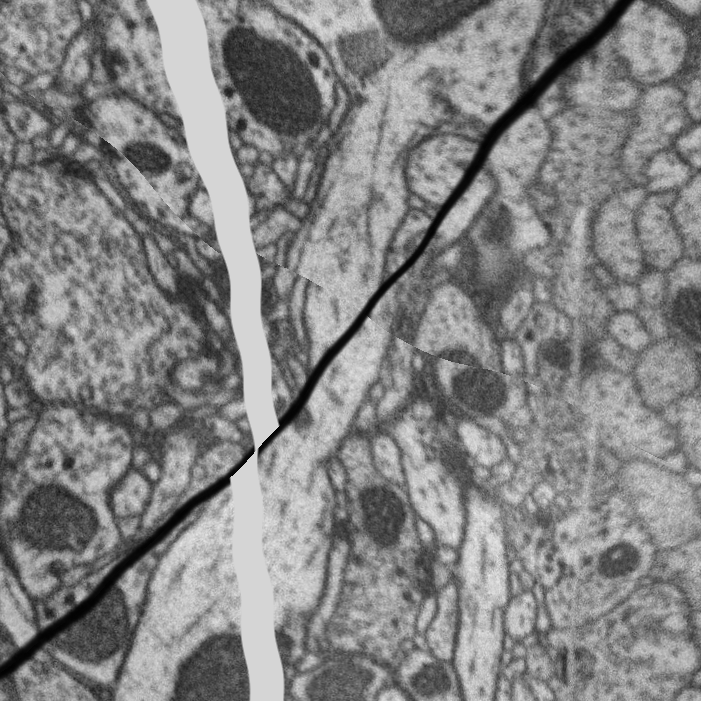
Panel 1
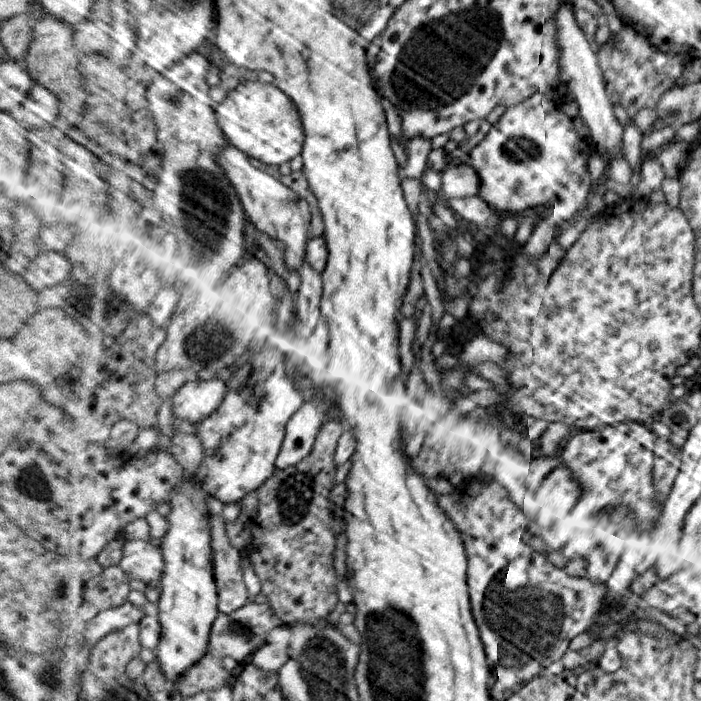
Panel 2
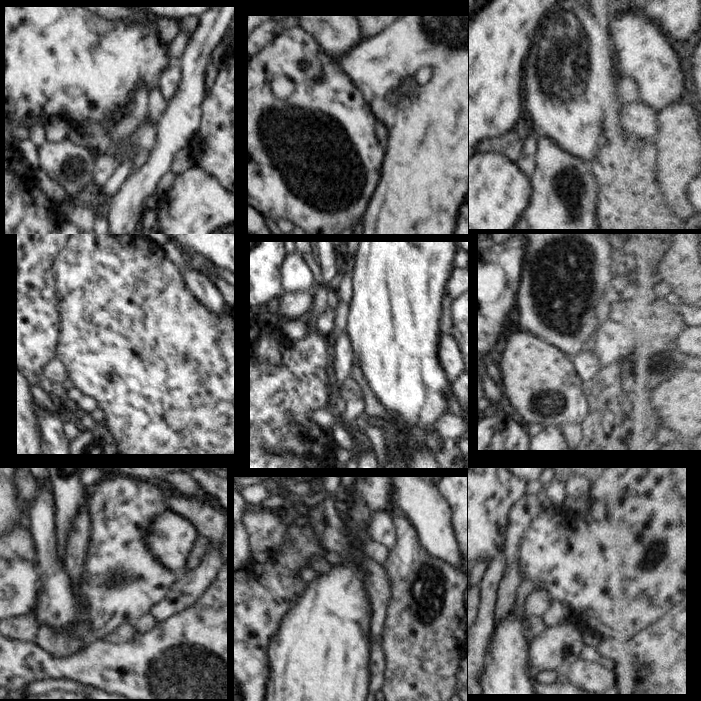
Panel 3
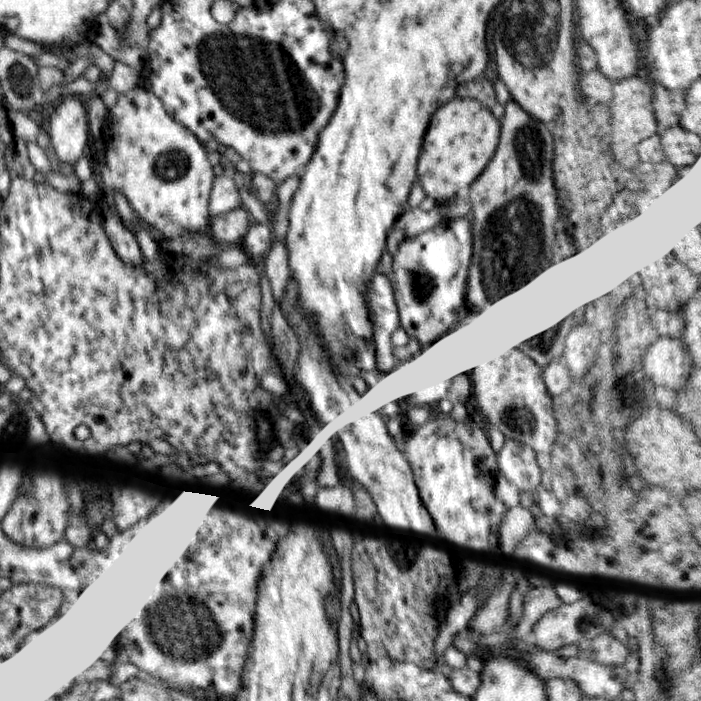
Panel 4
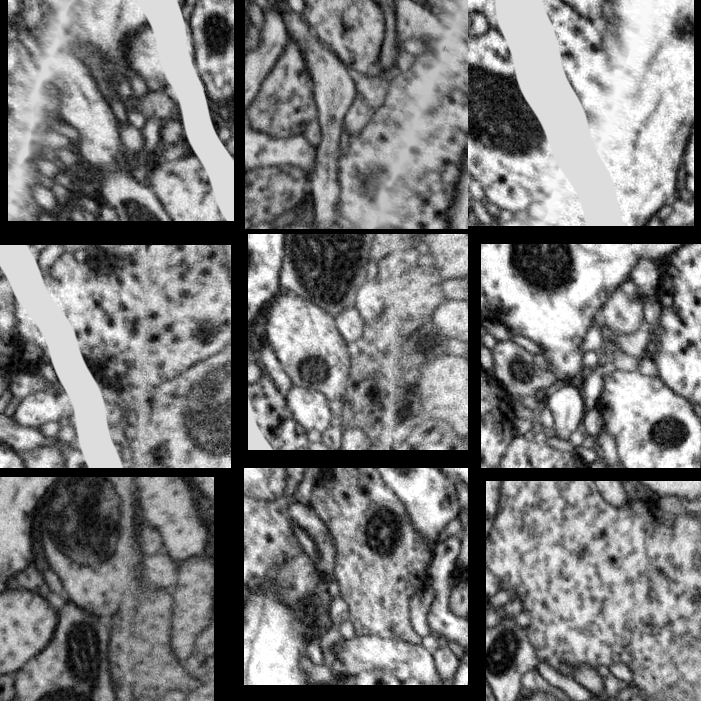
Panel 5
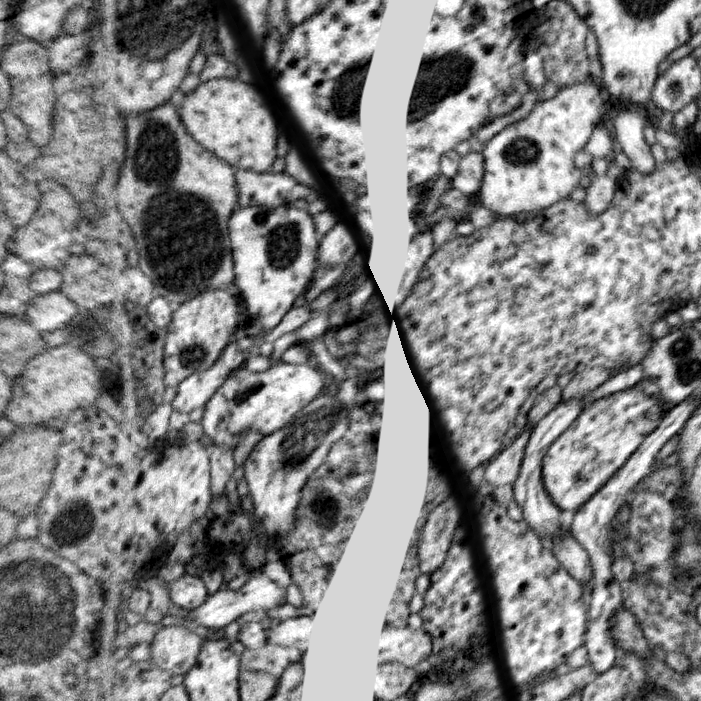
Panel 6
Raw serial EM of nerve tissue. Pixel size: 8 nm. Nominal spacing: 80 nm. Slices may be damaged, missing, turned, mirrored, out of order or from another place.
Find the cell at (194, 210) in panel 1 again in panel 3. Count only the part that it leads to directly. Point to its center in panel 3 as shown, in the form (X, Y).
(295, 275)

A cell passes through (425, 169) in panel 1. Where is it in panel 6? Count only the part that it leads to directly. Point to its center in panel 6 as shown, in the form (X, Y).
(226, 117)

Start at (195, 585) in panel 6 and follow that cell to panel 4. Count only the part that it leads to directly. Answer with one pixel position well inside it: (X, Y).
(569, 624)

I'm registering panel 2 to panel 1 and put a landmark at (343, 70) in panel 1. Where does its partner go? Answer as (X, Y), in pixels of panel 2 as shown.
(376, 30)

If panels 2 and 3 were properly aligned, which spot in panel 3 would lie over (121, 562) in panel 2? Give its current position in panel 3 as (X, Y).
(574, 643)

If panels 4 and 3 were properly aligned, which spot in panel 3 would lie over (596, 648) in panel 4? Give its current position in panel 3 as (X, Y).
(578, 673)

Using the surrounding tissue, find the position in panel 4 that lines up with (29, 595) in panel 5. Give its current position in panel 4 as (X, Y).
(481, 103)

